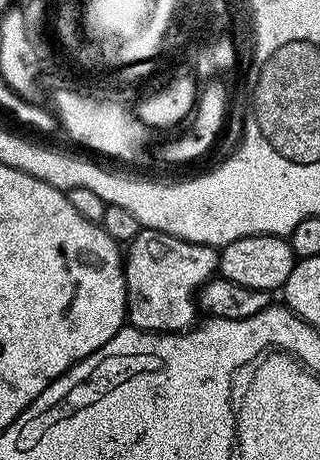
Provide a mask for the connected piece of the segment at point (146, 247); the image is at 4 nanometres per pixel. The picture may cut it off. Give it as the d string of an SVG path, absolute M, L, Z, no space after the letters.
M139 228L124 257L129 324L150 333L181 333L191 328L196 321L196 294L203 283L215 276L218 254L212 245L198 245L159 229Z

